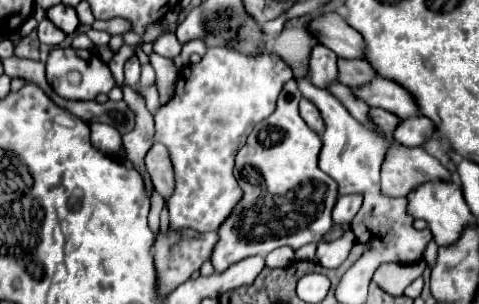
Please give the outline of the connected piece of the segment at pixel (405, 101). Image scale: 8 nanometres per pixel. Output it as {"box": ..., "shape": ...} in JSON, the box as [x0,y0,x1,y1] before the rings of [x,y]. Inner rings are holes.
{"box":[353,78,421,120],"shape":[[[375,78],[367,86],[357,88],[353,92],[357,94],[357,98],[365,100],[371,108],[389,110],[389,112],[401,116],[403,120],[409,116],[421,114],[413,96],[409,96],[409,92],[405,92],[405,88],[401,88],[401,84],[393,84],[393,80]]]}

